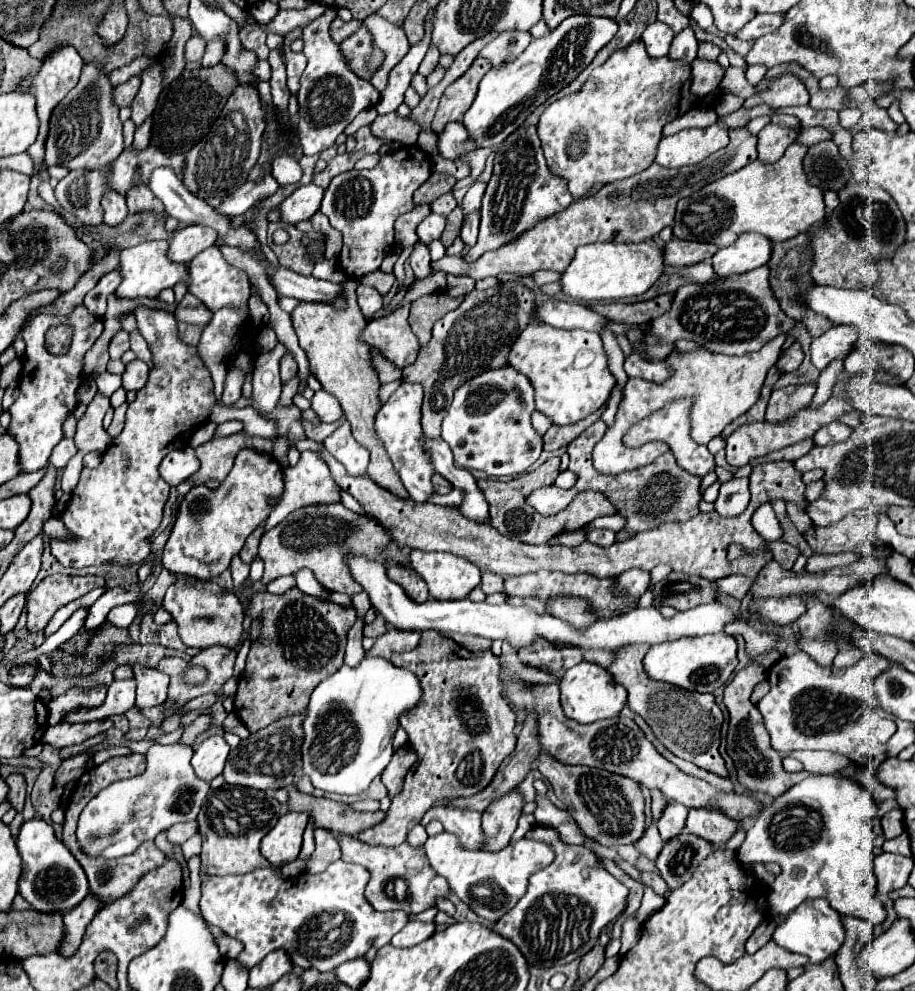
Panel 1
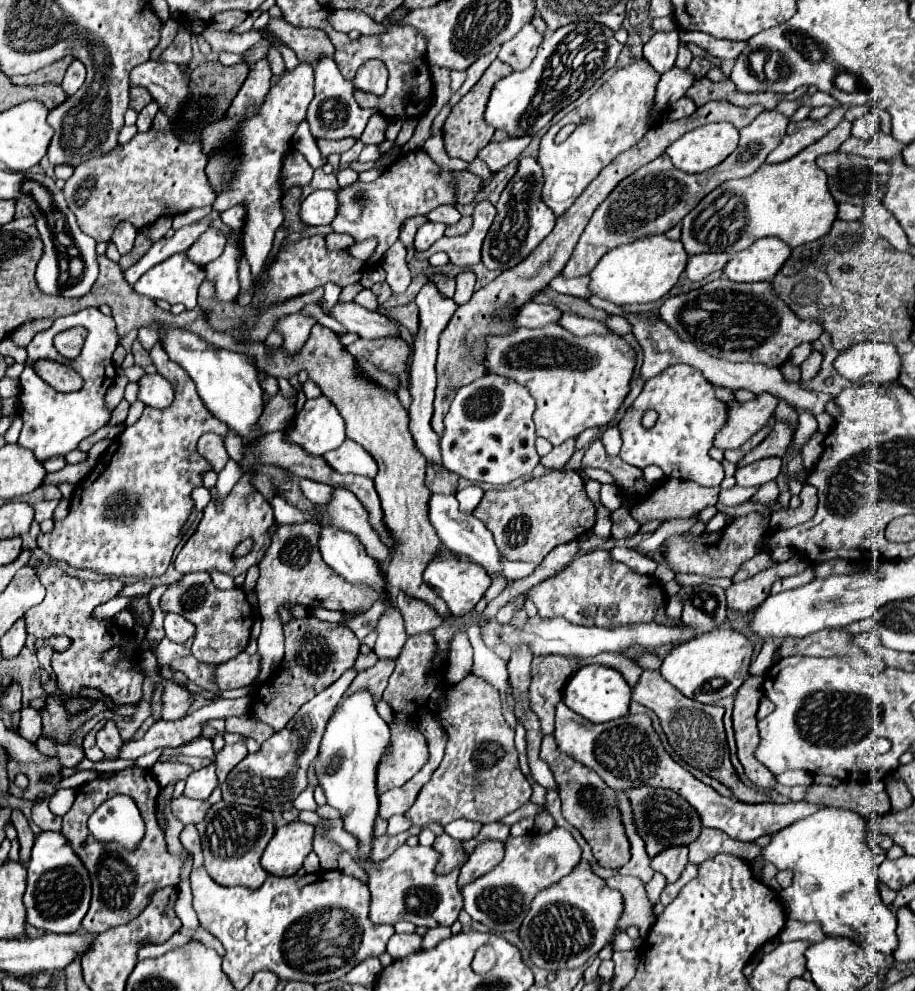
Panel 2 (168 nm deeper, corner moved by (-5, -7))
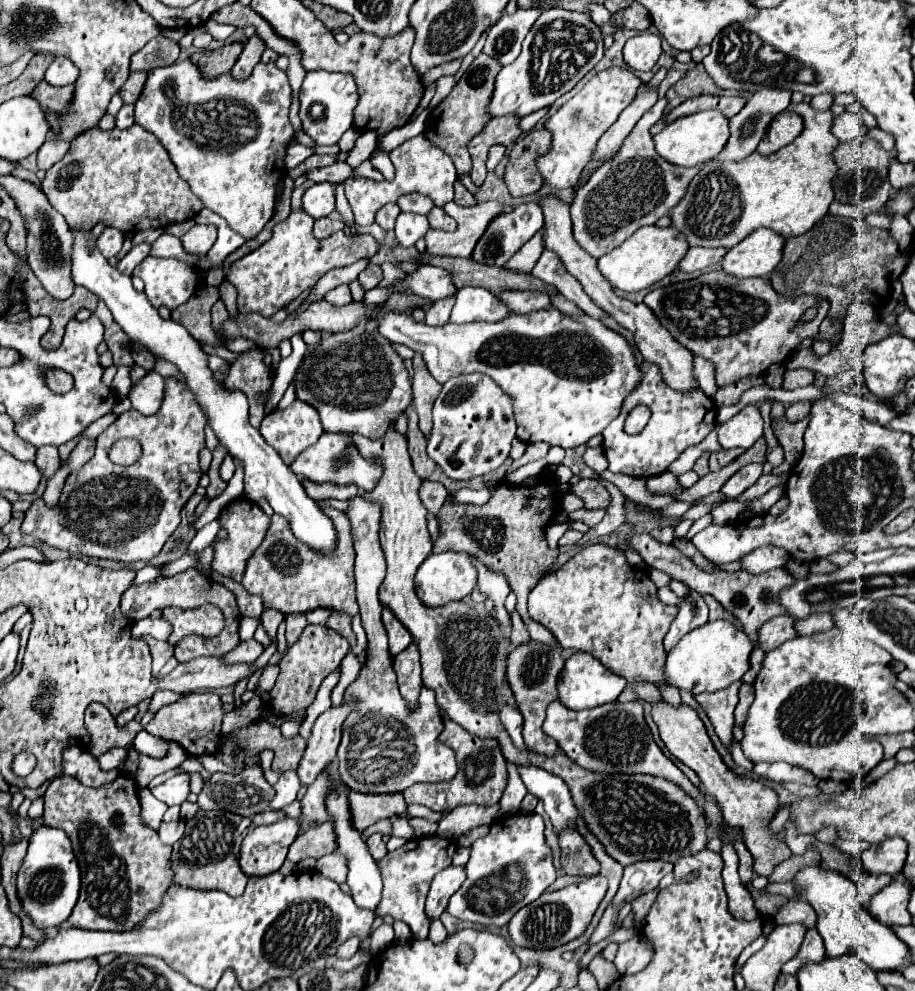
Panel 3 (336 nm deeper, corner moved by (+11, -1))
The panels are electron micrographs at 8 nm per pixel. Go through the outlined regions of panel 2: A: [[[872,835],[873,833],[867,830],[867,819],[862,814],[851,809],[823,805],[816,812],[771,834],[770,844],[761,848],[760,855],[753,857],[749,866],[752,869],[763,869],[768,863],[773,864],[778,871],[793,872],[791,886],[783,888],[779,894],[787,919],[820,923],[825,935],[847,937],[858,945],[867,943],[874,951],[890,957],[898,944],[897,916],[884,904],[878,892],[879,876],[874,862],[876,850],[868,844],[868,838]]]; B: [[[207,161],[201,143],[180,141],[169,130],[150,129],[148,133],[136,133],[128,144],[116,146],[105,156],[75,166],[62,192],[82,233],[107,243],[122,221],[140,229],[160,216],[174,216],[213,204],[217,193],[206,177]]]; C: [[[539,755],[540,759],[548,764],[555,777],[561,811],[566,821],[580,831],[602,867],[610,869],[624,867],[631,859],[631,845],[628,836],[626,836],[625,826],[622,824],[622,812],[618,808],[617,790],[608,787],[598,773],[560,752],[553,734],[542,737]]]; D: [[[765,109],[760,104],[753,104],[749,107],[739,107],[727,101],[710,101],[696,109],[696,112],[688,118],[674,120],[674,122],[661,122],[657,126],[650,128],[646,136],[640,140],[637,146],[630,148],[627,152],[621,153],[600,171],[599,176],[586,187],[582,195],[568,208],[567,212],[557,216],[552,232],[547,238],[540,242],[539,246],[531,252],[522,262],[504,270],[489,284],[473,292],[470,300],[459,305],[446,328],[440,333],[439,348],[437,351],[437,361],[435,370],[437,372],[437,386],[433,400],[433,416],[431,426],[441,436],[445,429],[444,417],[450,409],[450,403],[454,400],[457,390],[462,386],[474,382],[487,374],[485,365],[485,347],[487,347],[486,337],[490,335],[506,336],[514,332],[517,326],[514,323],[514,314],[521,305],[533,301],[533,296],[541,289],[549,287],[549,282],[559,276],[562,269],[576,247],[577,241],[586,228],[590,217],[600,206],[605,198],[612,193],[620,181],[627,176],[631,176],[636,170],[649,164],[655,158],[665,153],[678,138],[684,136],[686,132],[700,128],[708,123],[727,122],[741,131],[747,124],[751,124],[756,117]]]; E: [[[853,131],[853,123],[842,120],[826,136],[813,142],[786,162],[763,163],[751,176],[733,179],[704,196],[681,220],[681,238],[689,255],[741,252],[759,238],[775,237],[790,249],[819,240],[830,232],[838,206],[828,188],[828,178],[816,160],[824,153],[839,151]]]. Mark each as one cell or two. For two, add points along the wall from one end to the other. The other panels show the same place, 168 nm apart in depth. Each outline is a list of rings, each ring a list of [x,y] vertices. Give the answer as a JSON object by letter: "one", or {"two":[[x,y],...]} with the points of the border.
{"A":"one","B":"one","C":"one","D":"one","E":"one"}

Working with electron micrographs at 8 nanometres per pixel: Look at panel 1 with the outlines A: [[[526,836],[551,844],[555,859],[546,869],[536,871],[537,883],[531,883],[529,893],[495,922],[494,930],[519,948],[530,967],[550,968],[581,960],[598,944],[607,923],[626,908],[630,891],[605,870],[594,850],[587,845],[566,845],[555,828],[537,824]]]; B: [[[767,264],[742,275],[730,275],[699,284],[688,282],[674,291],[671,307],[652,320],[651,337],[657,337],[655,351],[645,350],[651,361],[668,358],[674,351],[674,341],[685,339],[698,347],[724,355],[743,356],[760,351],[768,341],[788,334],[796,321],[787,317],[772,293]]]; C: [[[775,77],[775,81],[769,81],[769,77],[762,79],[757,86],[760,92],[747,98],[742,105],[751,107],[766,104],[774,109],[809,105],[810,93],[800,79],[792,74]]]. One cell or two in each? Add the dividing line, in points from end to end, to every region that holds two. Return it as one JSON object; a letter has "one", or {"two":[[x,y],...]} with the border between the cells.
{"A":"one","B":"one","C":"one"}

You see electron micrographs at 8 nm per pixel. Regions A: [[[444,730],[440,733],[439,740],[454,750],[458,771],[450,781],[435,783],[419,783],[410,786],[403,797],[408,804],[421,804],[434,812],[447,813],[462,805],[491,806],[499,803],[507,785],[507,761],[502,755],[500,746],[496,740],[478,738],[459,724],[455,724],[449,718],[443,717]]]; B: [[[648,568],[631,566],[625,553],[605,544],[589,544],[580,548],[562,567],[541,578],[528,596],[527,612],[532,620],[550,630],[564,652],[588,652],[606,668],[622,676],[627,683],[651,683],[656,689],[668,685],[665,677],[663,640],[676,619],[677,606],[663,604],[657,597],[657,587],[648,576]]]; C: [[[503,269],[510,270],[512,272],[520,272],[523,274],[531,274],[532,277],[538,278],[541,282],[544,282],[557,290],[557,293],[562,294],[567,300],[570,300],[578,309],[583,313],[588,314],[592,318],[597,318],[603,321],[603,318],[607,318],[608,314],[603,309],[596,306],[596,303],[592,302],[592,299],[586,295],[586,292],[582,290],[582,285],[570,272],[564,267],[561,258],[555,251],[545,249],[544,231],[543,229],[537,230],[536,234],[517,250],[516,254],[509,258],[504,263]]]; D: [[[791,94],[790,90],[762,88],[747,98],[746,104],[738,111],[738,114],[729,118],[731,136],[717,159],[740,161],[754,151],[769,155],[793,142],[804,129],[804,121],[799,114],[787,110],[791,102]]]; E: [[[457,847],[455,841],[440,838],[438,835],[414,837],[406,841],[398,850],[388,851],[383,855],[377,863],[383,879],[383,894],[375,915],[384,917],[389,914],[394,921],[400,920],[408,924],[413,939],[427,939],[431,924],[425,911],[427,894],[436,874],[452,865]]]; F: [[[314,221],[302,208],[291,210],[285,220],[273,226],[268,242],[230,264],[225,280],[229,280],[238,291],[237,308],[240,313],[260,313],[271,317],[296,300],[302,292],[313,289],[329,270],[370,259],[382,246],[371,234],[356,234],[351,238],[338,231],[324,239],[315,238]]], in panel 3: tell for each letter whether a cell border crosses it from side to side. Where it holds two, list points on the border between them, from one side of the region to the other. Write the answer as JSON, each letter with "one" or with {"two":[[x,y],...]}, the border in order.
{"A":"one","B":"one","C":{"two":[[545,249],[539,255],[531,269],[531,273]]},"D":{"two":[[786,110],[783,109],[771,120],[765,133],[757,143],[757,150]]},"E":"one","F":"one"}

